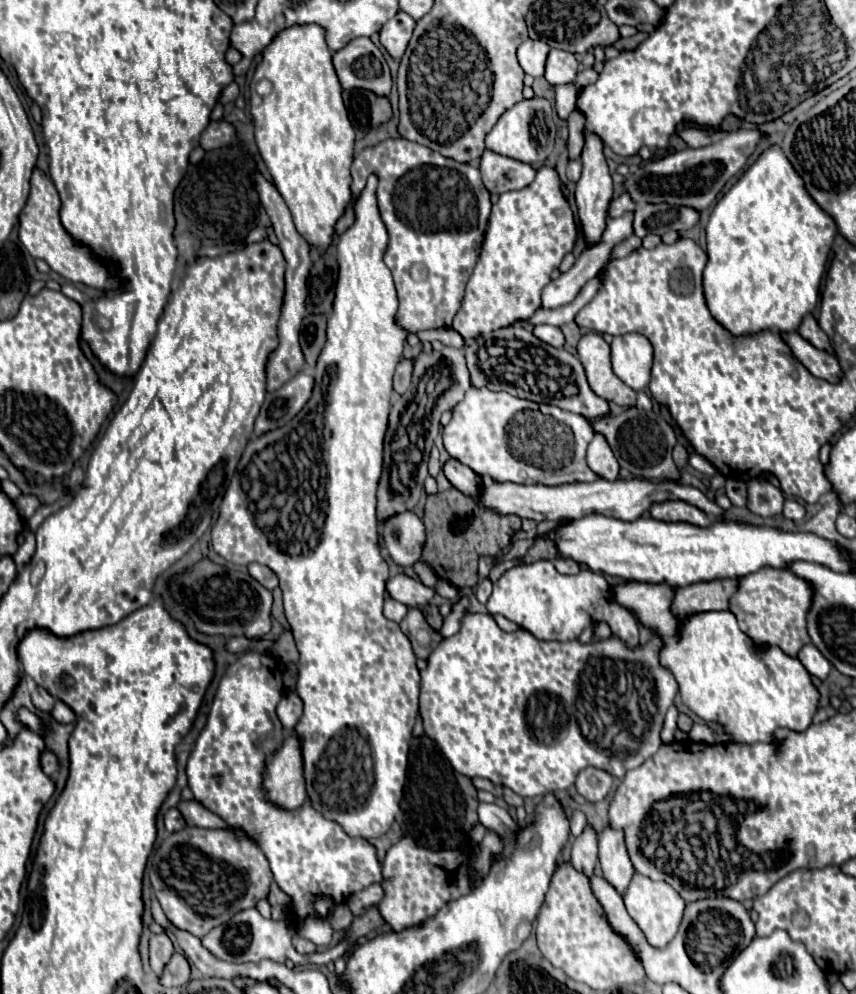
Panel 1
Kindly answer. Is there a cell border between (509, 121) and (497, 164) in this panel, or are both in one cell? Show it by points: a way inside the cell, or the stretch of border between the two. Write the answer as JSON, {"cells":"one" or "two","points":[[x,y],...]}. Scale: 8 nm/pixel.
{"cells":"two","points":[[485,149],[536,166]]}

